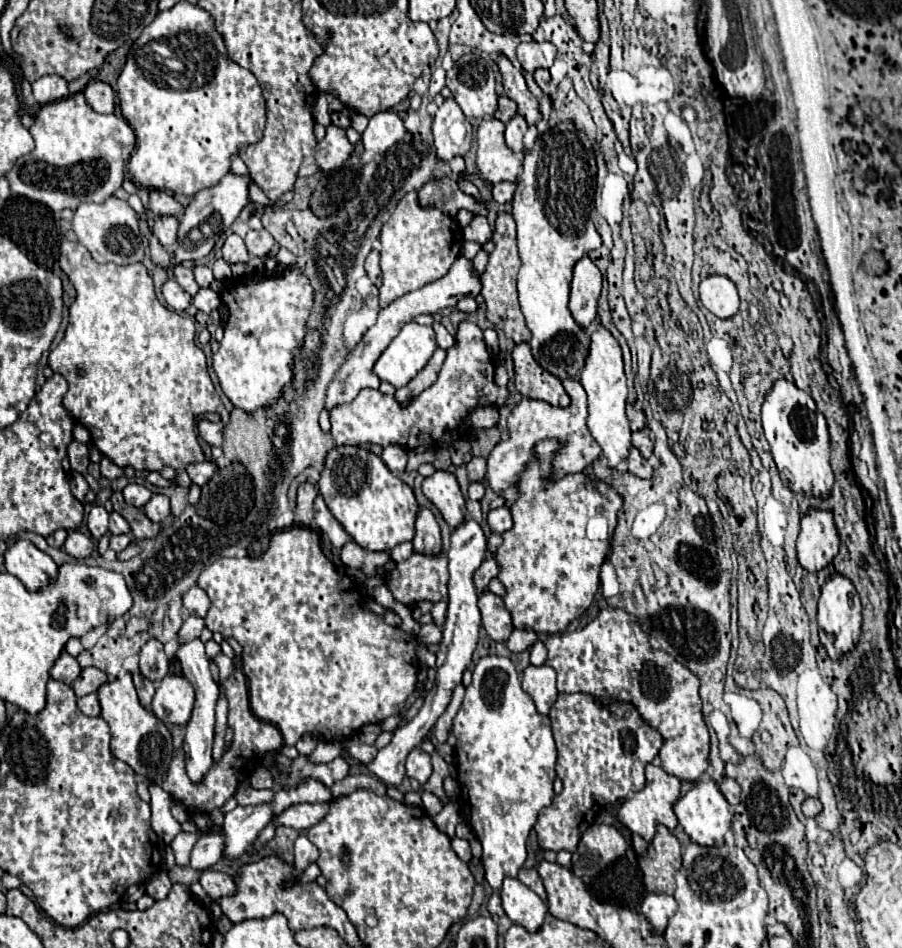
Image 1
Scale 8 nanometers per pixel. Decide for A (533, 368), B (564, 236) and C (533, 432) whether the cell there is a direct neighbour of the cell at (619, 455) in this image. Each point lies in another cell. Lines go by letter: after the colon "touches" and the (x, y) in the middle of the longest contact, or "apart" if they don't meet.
A: apart
B: touches (586, 358)
C: touches (587, 417)

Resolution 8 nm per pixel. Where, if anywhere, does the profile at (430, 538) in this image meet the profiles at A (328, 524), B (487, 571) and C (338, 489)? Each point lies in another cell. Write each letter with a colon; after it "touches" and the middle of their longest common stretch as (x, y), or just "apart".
A: apart
B: apart
C: touches (414, 522)

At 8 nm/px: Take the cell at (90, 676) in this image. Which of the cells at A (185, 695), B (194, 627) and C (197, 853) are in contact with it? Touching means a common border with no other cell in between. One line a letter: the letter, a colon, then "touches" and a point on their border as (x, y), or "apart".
A: apart
B: apart
C: apart

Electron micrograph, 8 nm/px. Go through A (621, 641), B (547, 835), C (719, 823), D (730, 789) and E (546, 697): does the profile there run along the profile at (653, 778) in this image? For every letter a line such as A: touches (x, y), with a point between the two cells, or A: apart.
A: touches (668, 772)
B: touches (644, 782)
C: touches (674, 812)
D: apart
E: apart

